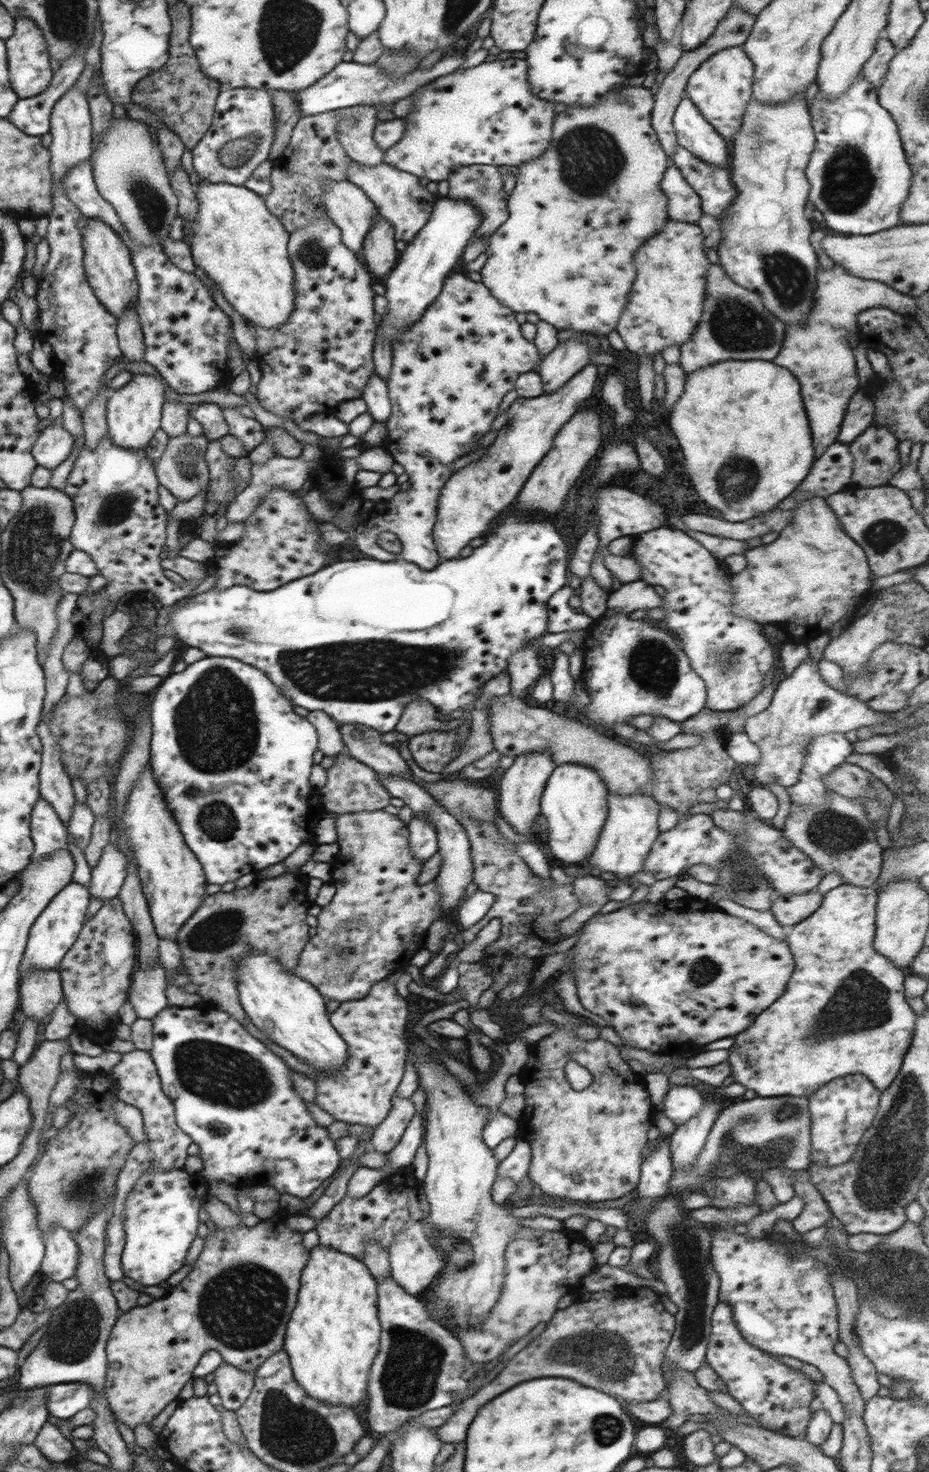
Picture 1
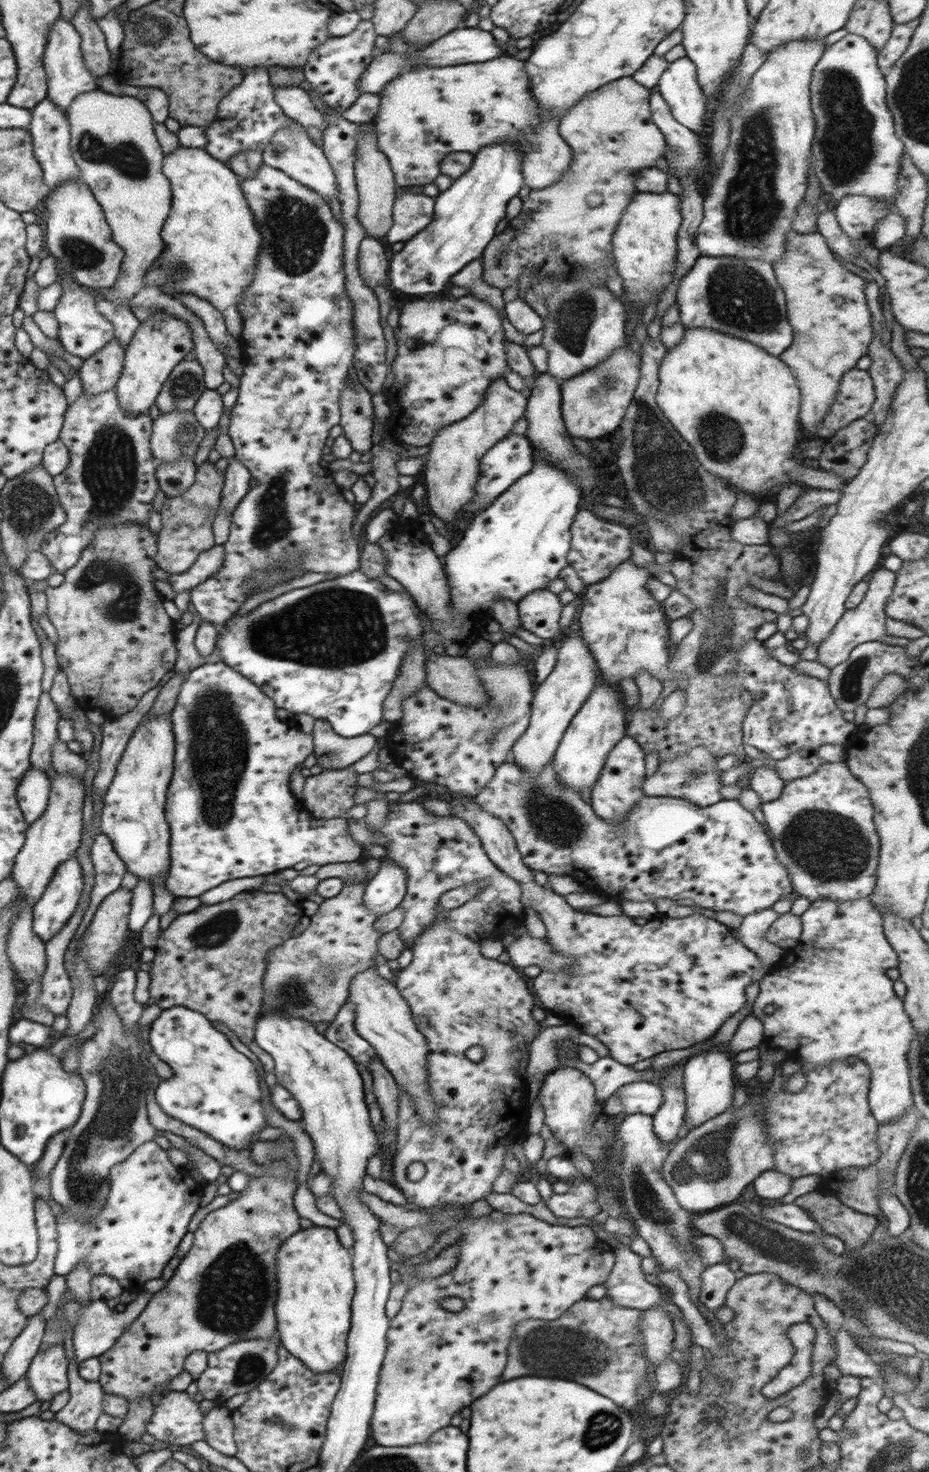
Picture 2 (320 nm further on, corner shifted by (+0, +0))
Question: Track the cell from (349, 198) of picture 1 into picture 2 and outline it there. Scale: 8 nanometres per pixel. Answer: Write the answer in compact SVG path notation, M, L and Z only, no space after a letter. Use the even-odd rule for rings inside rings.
M290 119L290 123L286 128L278 130L272 140L268 142L265 151L263 152L262 163L272 168L278 168L293 180L304 184L304 186L315 190L319 195L324 197L324 200L331 198L339 199L339 188L336 183L336 176L334 170L326 155L323 153L323 148L314 144L309 136L306 134L306 128L302 127L300 123Z

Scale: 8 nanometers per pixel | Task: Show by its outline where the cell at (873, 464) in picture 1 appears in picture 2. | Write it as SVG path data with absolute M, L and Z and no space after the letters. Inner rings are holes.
M862 417L843 426L834 436L825 440L823 451L818 459L822 469L841 474L846 480L854 478L859 472L861 466L866 462L867 454L878 428L870 417Z

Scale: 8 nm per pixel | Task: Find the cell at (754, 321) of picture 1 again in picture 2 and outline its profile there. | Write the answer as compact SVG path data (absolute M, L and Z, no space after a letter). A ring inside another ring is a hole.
M700 255L694 266L682 277L676 303L679 306L679 321L685 330L696 327L711 328L713 331L749 340L757 347L762 346L772 356L779 357L790 347L794 338L792 326L788 324L788 318L786 318L784 291L775 277L772 264L762 259Z

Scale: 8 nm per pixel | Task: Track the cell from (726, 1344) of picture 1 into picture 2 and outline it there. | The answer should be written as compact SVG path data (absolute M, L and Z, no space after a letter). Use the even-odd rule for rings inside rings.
M729 1261L706 1267L701 1272L699 1302L716 1312L724 1306L726 1295L736 1281L734 1266Z

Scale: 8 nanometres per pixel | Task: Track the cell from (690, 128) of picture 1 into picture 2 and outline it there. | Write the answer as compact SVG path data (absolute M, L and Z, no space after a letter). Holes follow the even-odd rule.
M679 57L669 62L658 81L659 93L669 106L672 117L694 134L700 135L704 128L704 114L706 114L707 96L703 93L697 81L696 65L688 57Z

